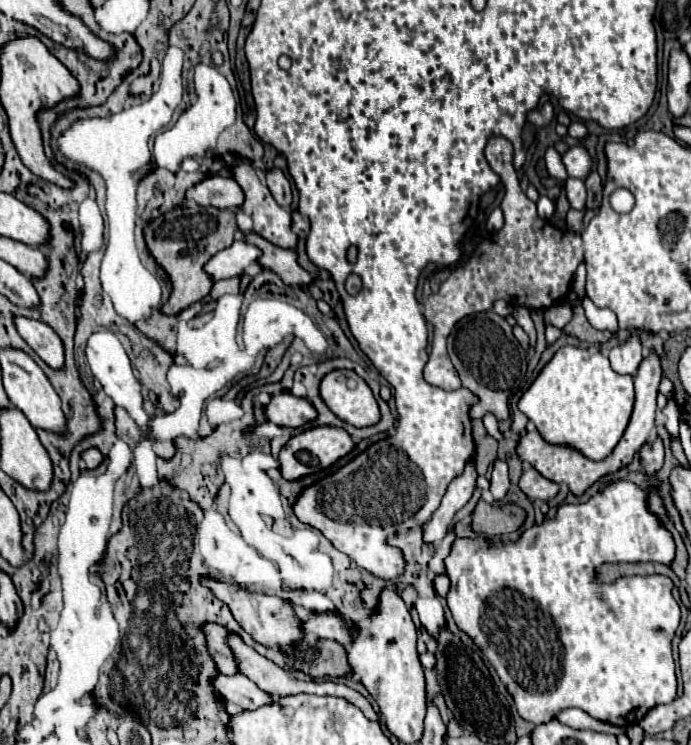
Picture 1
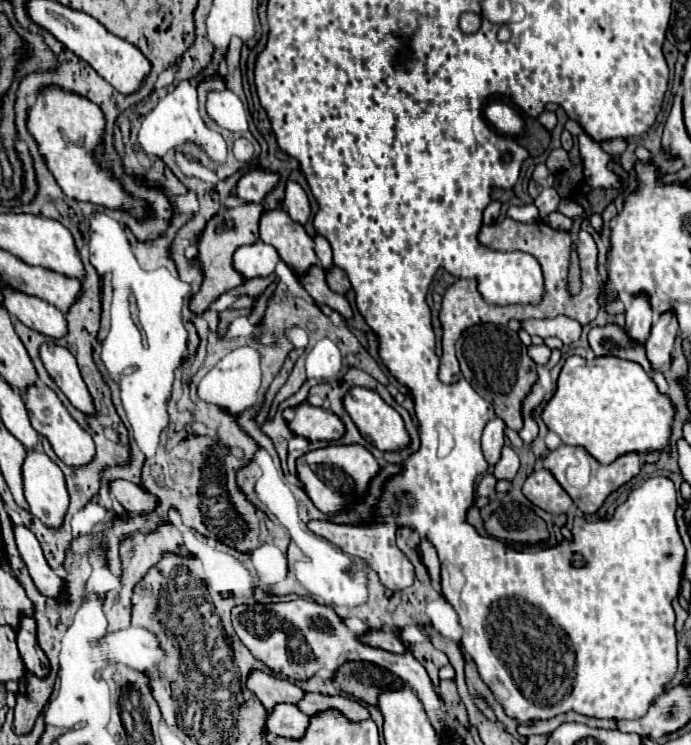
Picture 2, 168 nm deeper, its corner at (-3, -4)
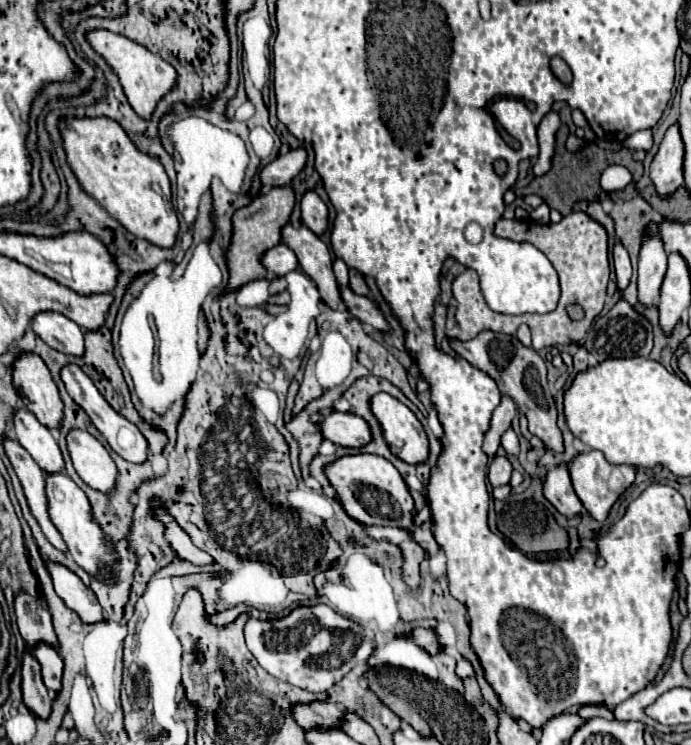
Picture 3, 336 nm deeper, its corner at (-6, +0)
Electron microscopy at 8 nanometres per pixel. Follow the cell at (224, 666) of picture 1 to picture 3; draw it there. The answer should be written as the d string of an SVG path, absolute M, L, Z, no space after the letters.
M320 699L306 701L306 703L292 703L292 719L304 729L316 725L336 727L340 715L342 715L342 705L338 703L328 703Z

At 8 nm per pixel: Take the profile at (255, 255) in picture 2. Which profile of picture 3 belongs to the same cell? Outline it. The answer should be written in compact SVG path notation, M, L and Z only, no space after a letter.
M280 243L276 245L276 249L268 249L268 253L264 253L264 267L268 269L268 273L282 277L298 267L298 259L290 247Z

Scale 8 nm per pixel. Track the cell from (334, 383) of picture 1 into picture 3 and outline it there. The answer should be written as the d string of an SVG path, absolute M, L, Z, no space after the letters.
M388 393L372 395L370 409L378 419L390 451L406 463L422 463L428 457L428 439L416 415Z

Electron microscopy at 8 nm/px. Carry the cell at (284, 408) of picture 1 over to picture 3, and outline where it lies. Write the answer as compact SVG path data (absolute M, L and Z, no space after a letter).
M332 411L318 425L324 439L342 447L362 447L370 441L368 423L354 413Z

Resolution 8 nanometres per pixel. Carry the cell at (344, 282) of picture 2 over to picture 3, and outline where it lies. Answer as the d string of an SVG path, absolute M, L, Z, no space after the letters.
M350 269L350 289L358 295L366 295L368 293L368 287L364 283L364 277L356 271L356 269Z

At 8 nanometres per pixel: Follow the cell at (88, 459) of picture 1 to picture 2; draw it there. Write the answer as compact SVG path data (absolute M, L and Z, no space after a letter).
M123 479L111 483L111 493L121 503L121 507L133 515L153 513L159 505L159 499L153 493L149 493L143 485L135 485Z

